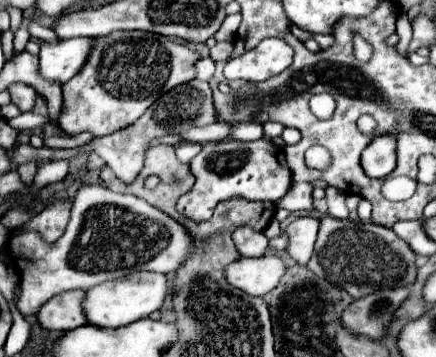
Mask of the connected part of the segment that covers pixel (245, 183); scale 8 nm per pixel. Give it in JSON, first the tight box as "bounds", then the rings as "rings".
{"bounds":[178,138,292,222],"rings":[[[264,138],[254,142],[224,140],[206,144],[202,152],[196,158],[192,158],[190,170],[196,176],[196,184],[188,194],[184,194],[178,200],[178,210],[194,222],[210,220],[212,210],[220,200],[242,196],[246,200],[276,202],[288,192],[292,184],[290,168],[284,162],[282,148],[272,142],[266,142]]]}

